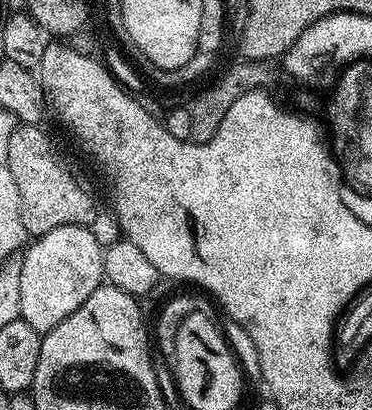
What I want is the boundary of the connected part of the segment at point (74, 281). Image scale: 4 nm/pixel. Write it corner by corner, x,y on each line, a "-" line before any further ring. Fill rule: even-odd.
84,225
56,227
56,231
48,231
33,244
21,254
20,317
44,335
56,327
56,323
68,319
68,315
103,284
103,249

